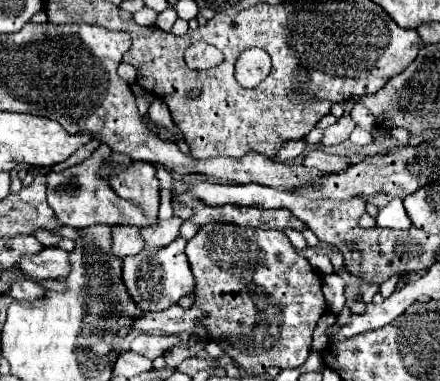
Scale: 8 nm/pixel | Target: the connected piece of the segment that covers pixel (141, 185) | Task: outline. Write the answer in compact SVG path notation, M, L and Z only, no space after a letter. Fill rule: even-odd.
M134 161L126 169L112 167L112 175L108 177L108 183L122 199L130 199L142 205L148 217L158 215L160 189L158 189L154 165L144 161Z

